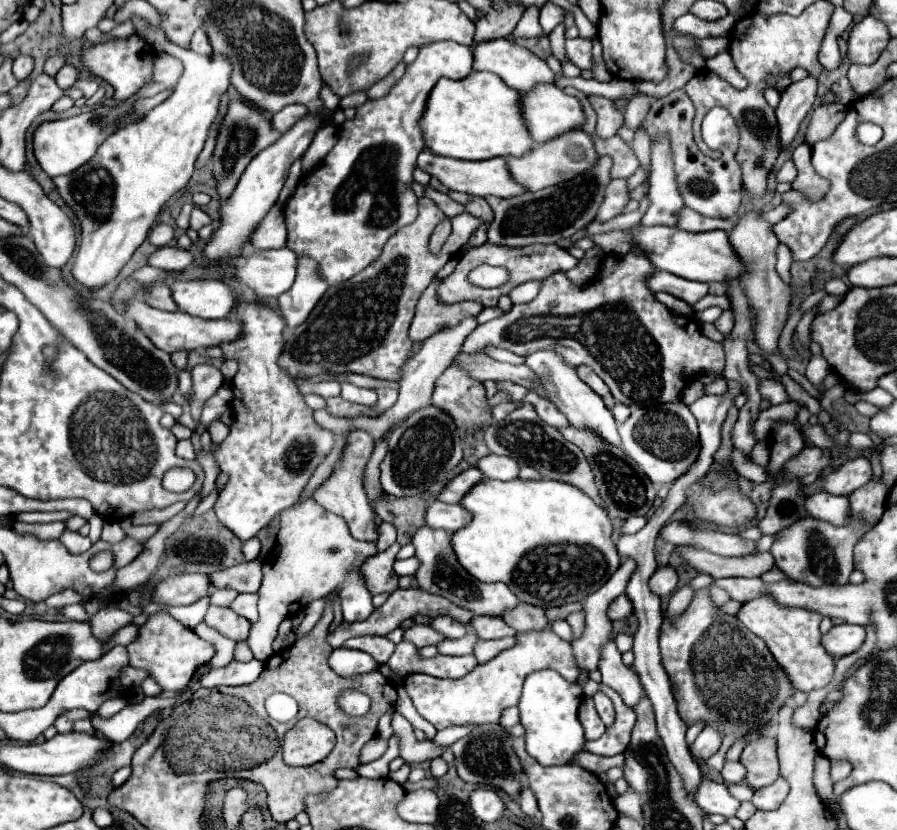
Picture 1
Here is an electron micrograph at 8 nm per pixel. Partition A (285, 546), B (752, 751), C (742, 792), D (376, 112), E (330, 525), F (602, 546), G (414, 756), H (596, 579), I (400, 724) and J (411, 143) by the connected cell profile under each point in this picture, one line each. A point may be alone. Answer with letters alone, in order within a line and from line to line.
A E
B
C
D J
F H
G I

